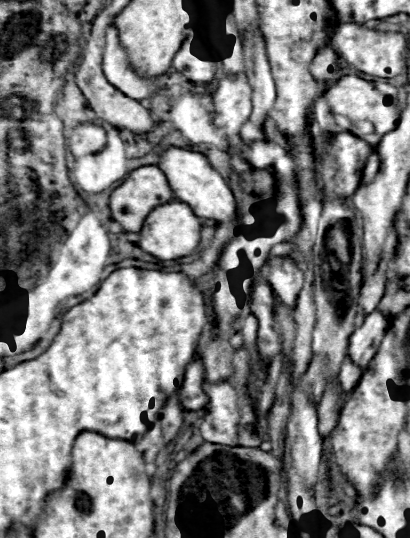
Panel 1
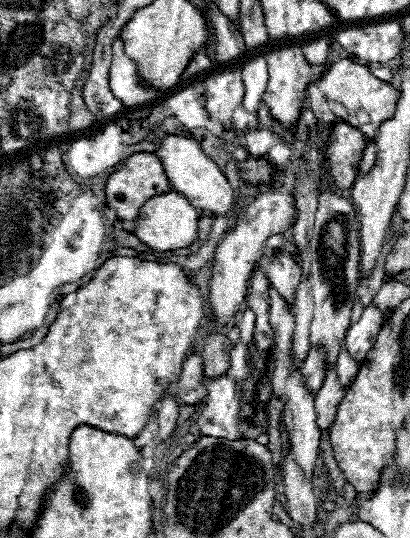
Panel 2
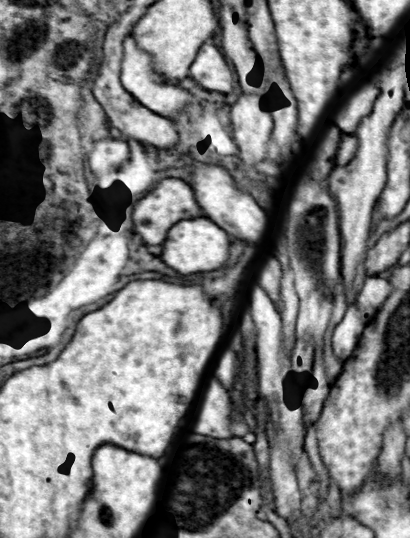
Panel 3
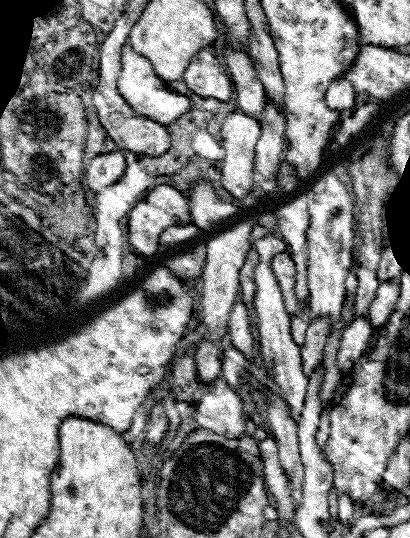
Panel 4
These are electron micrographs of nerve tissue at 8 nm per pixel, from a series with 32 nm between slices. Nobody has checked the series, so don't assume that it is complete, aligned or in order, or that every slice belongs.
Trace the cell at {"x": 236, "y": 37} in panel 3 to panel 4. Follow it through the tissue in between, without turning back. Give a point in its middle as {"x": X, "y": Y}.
{"x": 250, "y": 94}

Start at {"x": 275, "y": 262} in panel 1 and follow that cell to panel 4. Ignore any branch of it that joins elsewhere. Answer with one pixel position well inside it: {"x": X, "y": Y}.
{"x": 282, "y": 266}

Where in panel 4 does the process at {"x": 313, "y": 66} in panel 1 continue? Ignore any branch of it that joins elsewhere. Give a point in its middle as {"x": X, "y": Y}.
{"x": 339, "y": 98}

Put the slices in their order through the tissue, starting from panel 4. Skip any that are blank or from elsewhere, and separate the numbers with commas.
4, 3, 2, 1

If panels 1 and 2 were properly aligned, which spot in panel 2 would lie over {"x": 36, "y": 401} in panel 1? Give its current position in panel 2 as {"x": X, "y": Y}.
{"x": 32, "y": 392}

